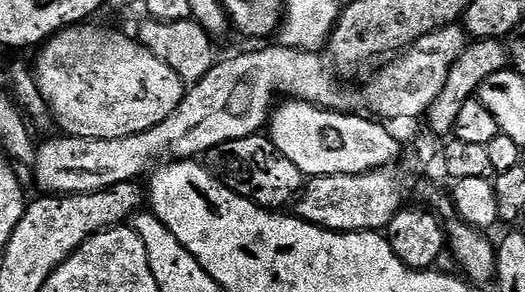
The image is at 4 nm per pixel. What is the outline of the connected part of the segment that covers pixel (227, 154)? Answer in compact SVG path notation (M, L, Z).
M263 133L251 134L242 140L230 140L226 144L217 146L214 151L216 166L214 173L226 188L230 188L238 196L250 200L255 206L273 212L284 208L284 205L295 203L300 197L300 191L306 185L306 176L278 148L273 144L271 137Z

